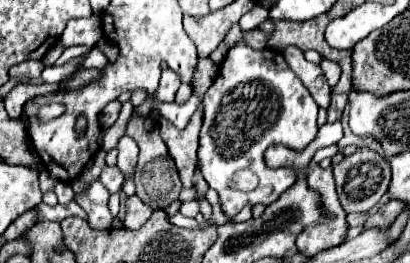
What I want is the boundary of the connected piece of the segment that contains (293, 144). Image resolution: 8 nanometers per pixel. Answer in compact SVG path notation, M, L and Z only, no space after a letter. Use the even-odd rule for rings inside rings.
M245 41L231 47L213 85L203 97L203 127L197 151L199 171L207 185L217 191L221 209L229 219L233 219L247 201L269 205L295 183L295 169L269 169L263 153L275 143L303 151L317 135L317 111L319 107L311 93L287 67L281 53L269 49L255 51ZM241 169L251 169L259 177L259 185L251 193L229 189L229 179Z

